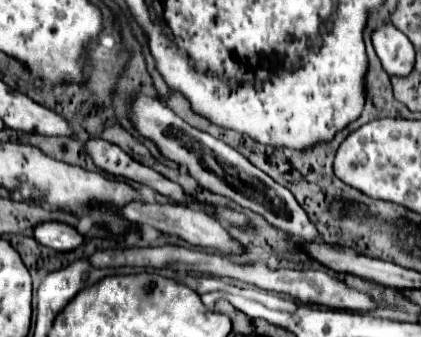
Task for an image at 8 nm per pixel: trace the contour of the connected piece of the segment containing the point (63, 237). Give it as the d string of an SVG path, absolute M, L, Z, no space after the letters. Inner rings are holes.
M40 222L32 230L32 238L36 242L40 242L42 246L48 246L48 248L60 250L60 252L74 250L84 242L82 234L78 234L76 228L62 224L62 222Z

